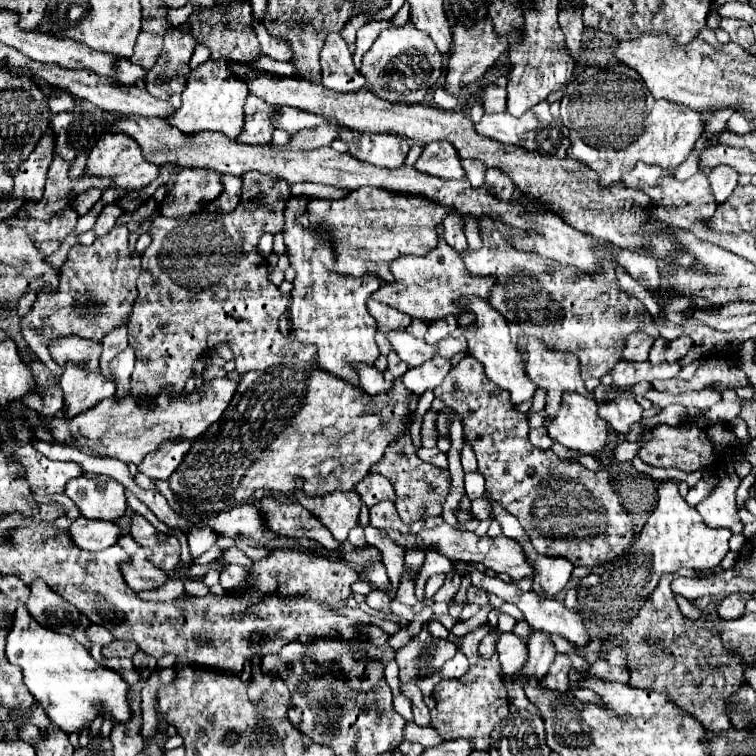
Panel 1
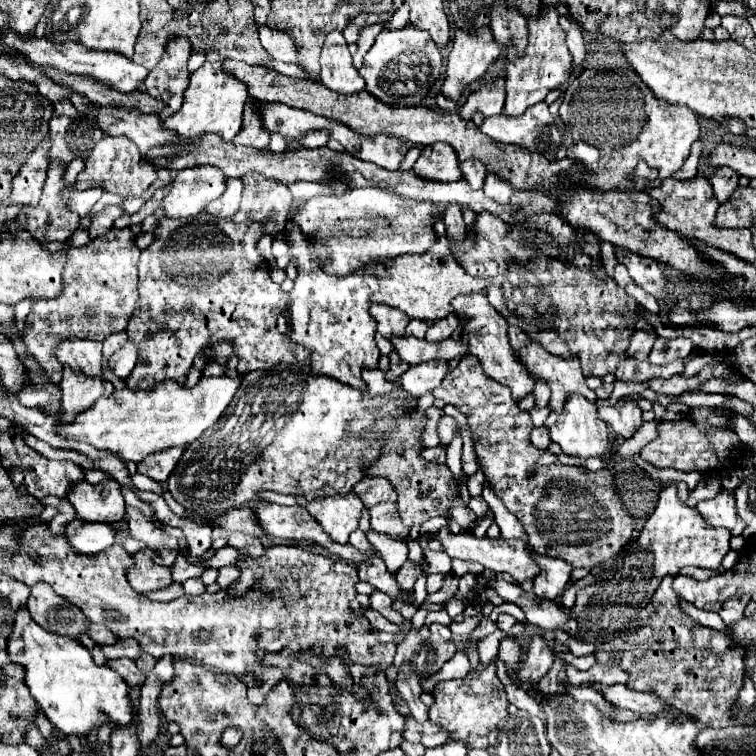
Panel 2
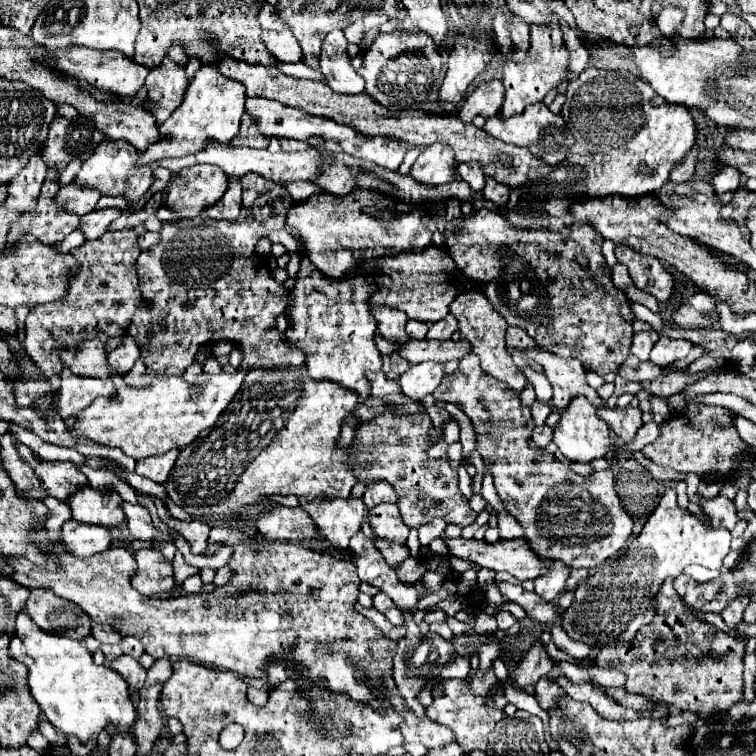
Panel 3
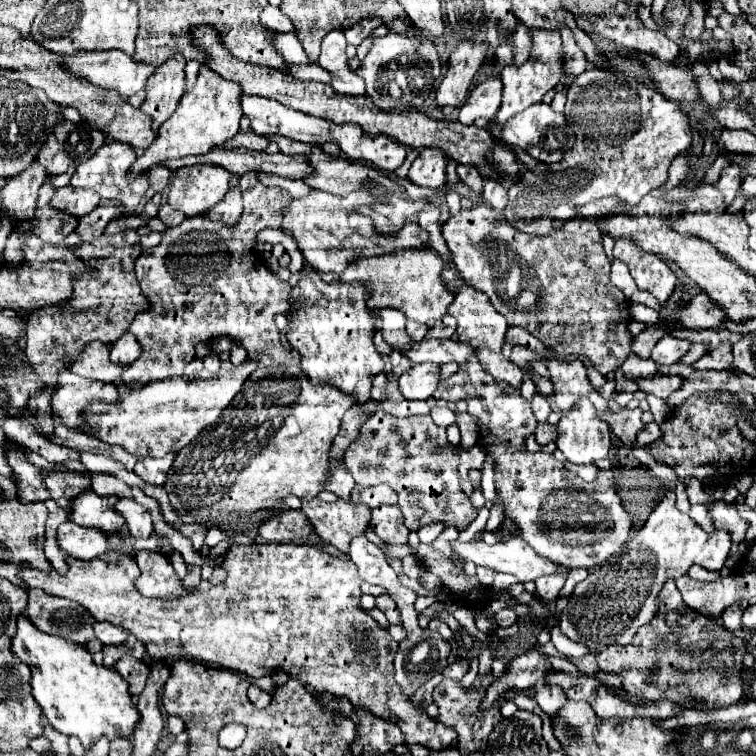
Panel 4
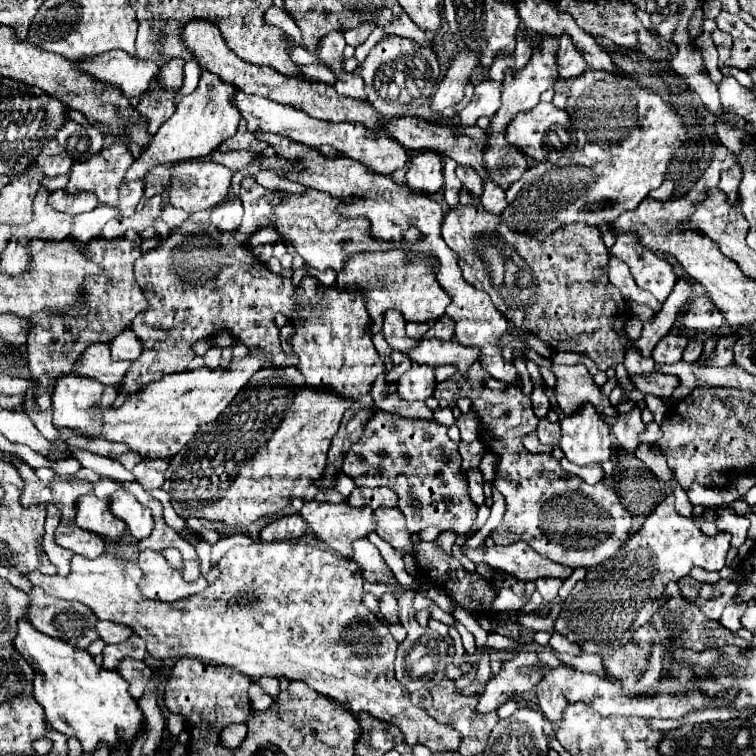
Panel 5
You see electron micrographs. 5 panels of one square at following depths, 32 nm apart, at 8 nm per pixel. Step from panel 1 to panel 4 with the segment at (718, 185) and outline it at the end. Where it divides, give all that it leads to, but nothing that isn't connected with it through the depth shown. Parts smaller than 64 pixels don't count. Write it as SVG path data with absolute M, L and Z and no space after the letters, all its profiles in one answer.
M728 166L726 170L722 170L720 178L716 180L716 188L722 190L722 196L726 198L726 202L730 204L732 198L736 196L738 188L740 188L740 180L742 180L742 170L738 166Z

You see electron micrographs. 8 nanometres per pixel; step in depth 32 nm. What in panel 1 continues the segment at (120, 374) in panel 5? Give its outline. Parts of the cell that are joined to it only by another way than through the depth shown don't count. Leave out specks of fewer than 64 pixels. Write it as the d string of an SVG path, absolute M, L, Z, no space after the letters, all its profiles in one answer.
M60 336L52 340L50 354L54 362L60 366L74 362L74 364L88 364L92 366L92 370L96 370L102 354L102 344L94 340L84 340L80 336Z

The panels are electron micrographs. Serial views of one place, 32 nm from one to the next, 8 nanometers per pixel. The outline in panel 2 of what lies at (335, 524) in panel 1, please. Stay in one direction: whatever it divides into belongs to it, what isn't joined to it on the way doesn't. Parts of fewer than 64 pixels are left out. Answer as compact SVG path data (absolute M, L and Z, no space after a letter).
M350 492L346 496L334 494L334 496L314 498L314 500L306 500L304 496L298 494L296 500L322 524L322 528L338 544L348 542L350 532L354 528L358 528L358 520L360 520L360 514L364 508L362 500L354 492Z

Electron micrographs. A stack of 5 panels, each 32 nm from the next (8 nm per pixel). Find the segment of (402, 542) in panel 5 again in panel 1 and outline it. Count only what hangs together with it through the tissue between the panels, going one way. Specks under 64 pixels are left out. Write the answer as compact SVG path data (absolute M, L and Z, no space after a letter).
M378 502L370 508L370 524L374 528L396 528L400 532L408 532L408 528L402 524L394 502Z

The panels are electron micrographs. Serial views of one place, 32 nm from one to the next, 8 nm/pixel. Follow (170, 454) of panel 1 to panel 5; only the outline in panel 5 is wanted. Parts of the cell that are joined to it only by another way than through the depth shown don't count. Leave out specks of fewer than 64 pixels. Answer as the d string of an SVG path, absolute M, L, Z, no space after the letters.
M142 458L136 466L134 466L134 476L138 478L138 482L150 490L150 488L162 488L164 480L166 480L166 470L170 466L170 458Z

